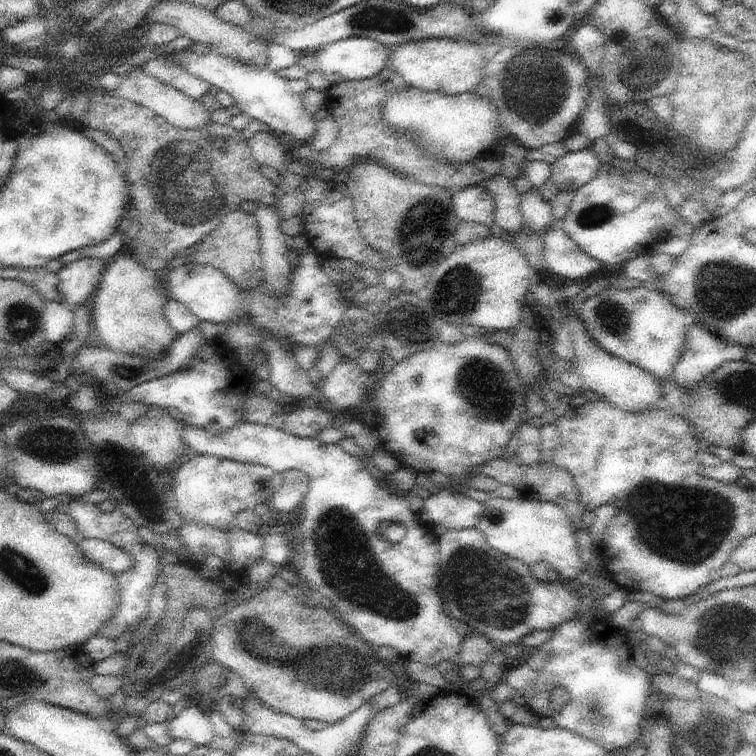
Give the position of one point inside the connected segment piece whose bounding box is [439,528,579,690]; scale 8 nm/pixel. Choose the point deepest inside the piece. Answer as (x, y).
(496, 595)

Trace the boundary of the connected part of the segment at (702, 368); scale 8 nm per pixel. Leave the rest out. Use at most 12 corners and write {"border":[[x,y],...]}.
{"border":[[695,322],[669,380],[695,388],[741,348]]}

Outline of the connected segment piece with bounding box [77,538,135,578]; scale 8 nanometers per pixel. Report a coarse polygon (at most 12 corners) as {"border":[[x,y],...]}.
{"border":[[77,542],[89,562],[119,578],[135,572],[131,554],[111,542]]}

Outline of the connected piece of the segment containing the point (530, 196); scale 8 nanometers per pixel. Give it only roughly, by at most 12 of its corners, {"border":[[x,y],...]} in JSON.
{"border":[[537,188],[521,194],[523,224],[541,234],[555,222]]}

